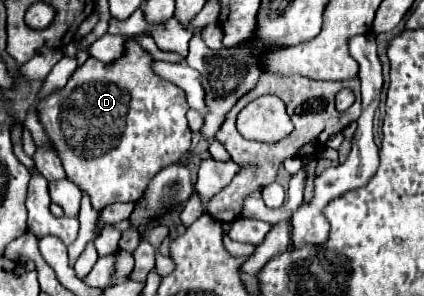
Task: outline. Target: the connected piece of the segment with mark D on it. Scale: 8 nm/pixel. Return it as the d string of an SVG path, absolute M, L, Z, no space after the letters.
M128 37L126 53L122 53L118 61L102 63L94 57L88 57L88 61L72 73L62 89L50 93L36 105L38 121L52 141L68 173L68 179L74 181L80 191L90 195L96 211L116 201L136 203L158 169L170 163L178 163L190 149L192 131L186 121L186 113L190 109L186 95L182 89L178 89L178 85L154 73L154 61L156 59L146 49L142 49L134 37Z

